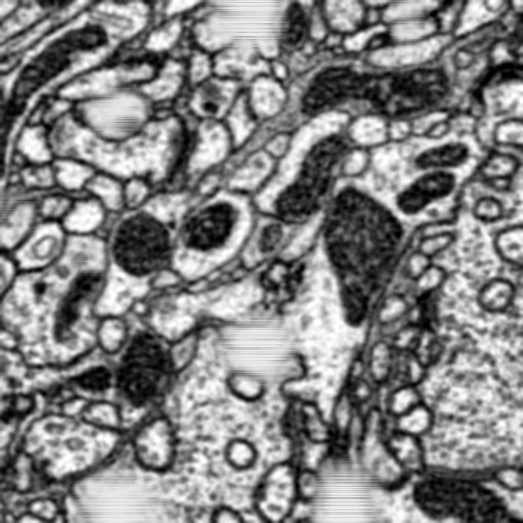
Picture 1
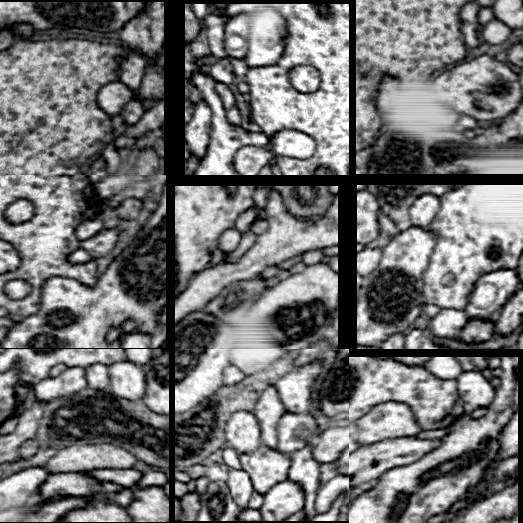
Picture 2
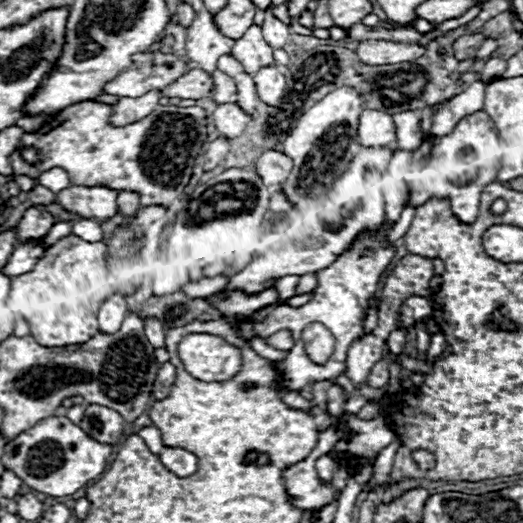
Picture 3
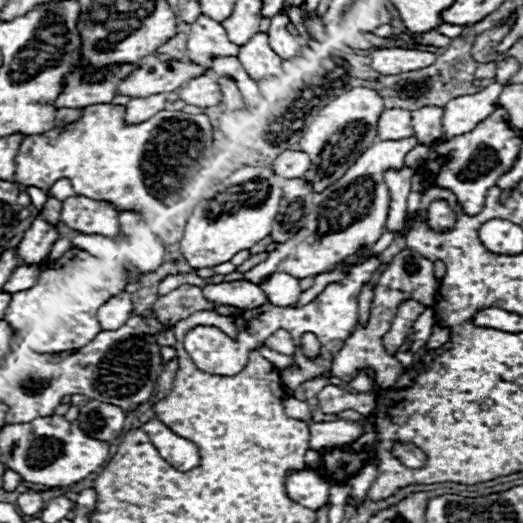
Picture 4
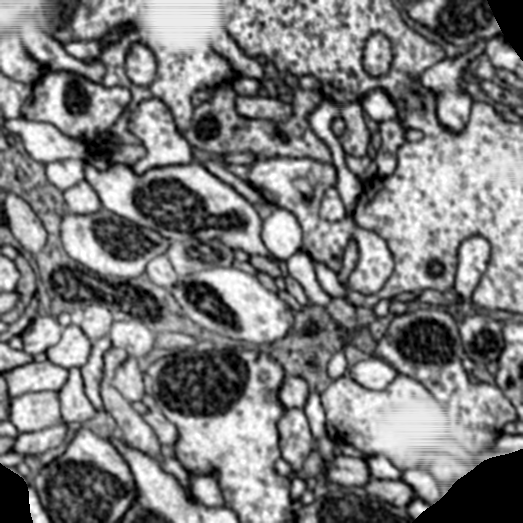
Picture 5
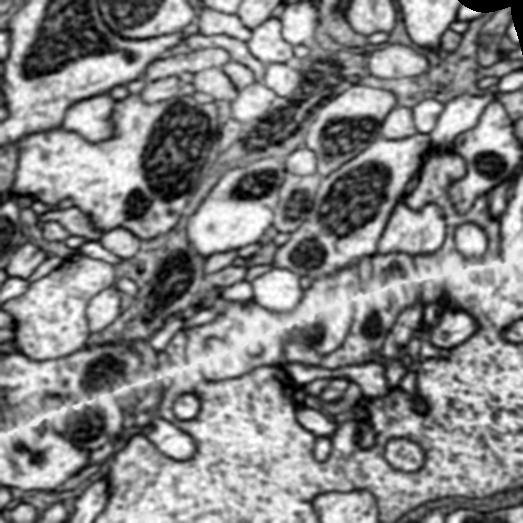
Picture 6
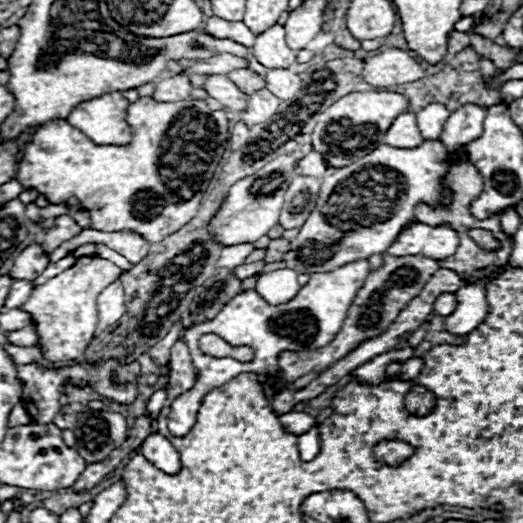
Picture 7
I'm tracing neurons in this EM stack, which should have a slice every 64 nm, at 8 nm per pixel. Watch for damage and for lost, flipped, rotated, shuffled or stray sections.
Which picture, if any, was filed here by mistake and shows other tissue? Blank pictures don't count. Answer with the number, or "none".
none

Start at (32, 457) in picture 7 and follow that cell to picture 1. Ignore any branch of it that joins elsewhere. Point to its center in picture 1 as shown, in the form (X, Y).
(61, 448)

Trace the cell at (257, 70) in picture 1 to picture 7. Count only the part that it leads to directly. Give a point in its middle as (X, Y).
(272, 51)

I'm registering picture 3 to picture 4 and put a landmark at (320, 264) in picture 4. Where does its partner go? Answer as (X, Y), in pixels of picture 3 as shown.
(324, 264)

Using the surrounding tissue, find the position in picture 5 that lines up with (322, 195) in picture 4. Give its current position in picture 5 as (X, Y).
(180, 237)

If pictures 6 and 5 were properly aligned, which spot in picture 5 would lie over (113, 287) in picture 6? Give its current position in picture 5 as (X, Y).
(345, 377)

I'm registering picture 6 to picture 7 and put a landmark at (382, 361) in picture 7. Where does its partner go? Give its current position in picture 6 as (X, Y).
(385, 368)

